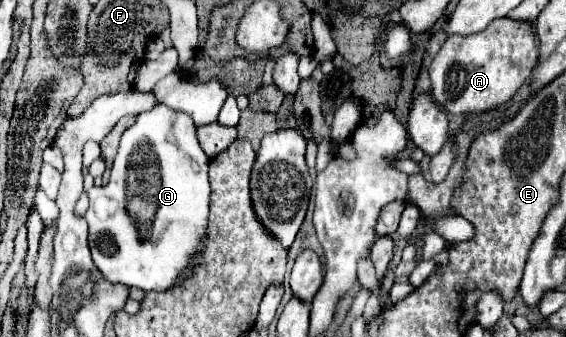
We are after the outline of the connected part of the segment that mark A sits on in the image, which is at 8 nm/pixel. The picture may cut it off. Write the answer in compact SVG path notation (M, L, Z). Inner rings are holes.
M498 18L482 32L454 36L444 42L430 64L432 98L450 114L484 114L496 110L528 80L536 60L538 48L532 24Z

